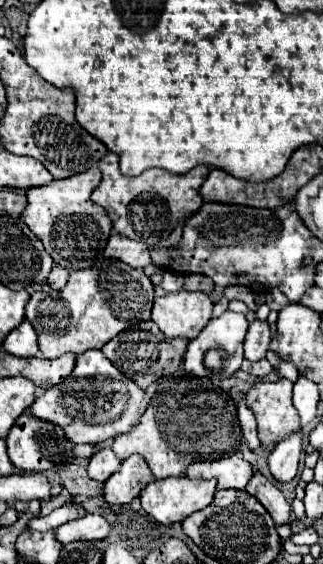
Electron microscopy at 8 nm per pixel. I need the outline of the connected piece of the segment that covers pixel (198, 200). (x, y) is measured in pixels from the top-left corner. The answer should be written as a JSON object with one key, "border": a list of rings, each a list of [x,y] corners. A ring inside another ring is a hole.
{"border":[[[111,151],[99,161],[99,169],[103,173],[103,179],[99,187],[91,193],[91,201],[105,207],[107,215],[113,221],[113,229],[117,229],[117,233],[147,243],[149,247],[169,237],[173,229],[181,221],[185,221],[185,217],[191,217],[203,205],[199,187],[203,185],[209,173],[207,165],[197,165],[185,175],[175,175],[165,169],[147,169],[137,177],[125,177],[119,171],[117,153]]]}

